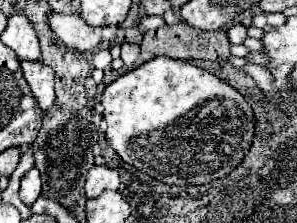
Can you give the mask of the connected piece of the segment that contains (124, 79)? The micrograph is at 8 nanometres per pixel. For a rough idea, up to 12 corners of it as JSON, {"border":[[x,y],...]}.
{"border":[[158,56],[108,84],[106,140],[204,188],[256,130],[236,88]]}

